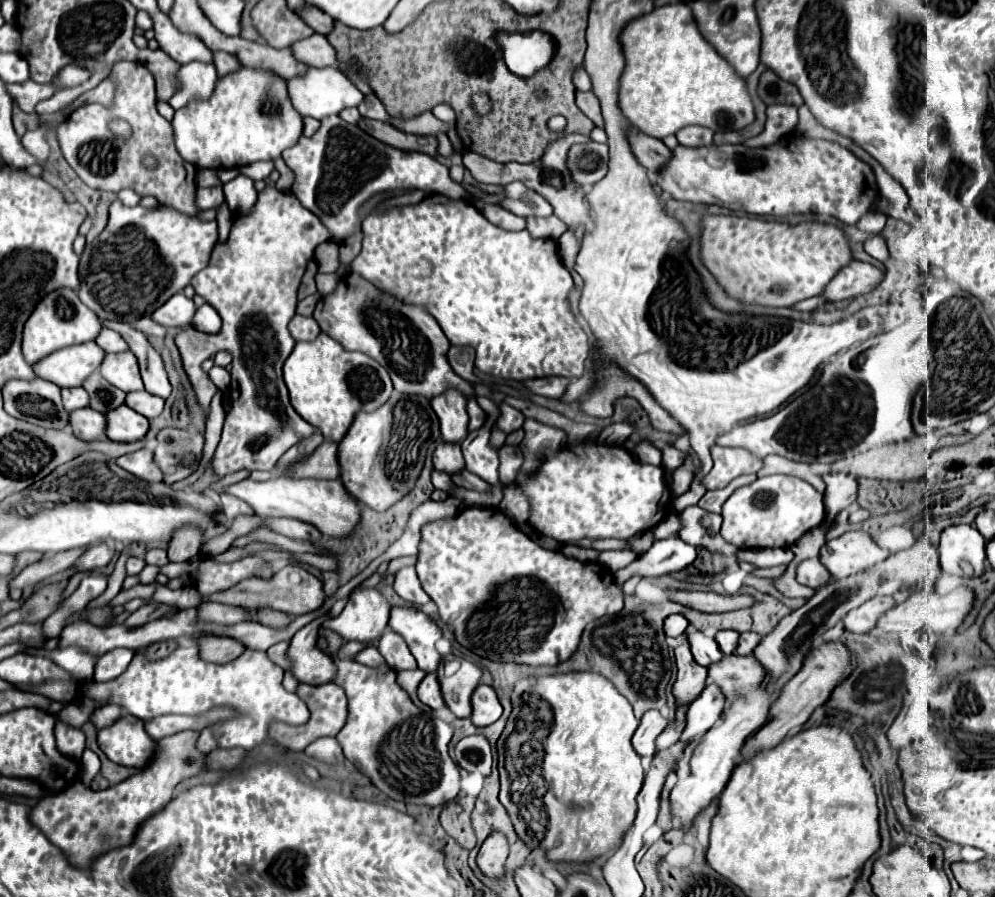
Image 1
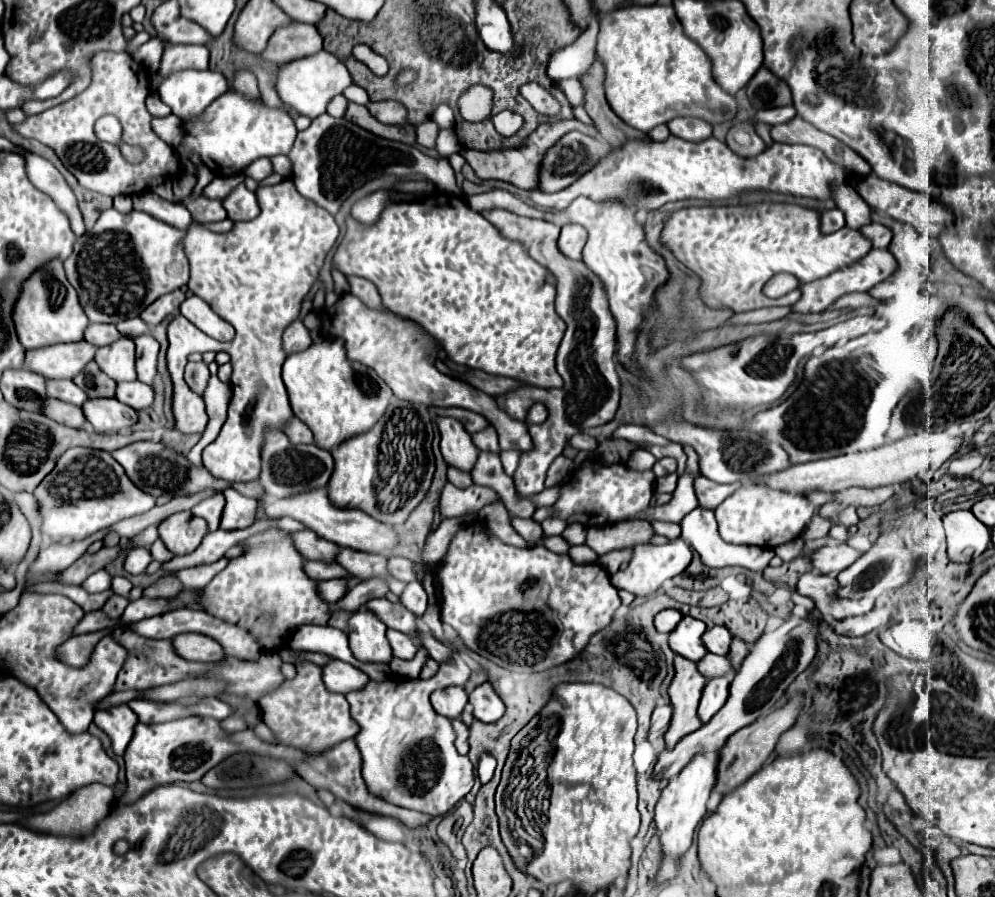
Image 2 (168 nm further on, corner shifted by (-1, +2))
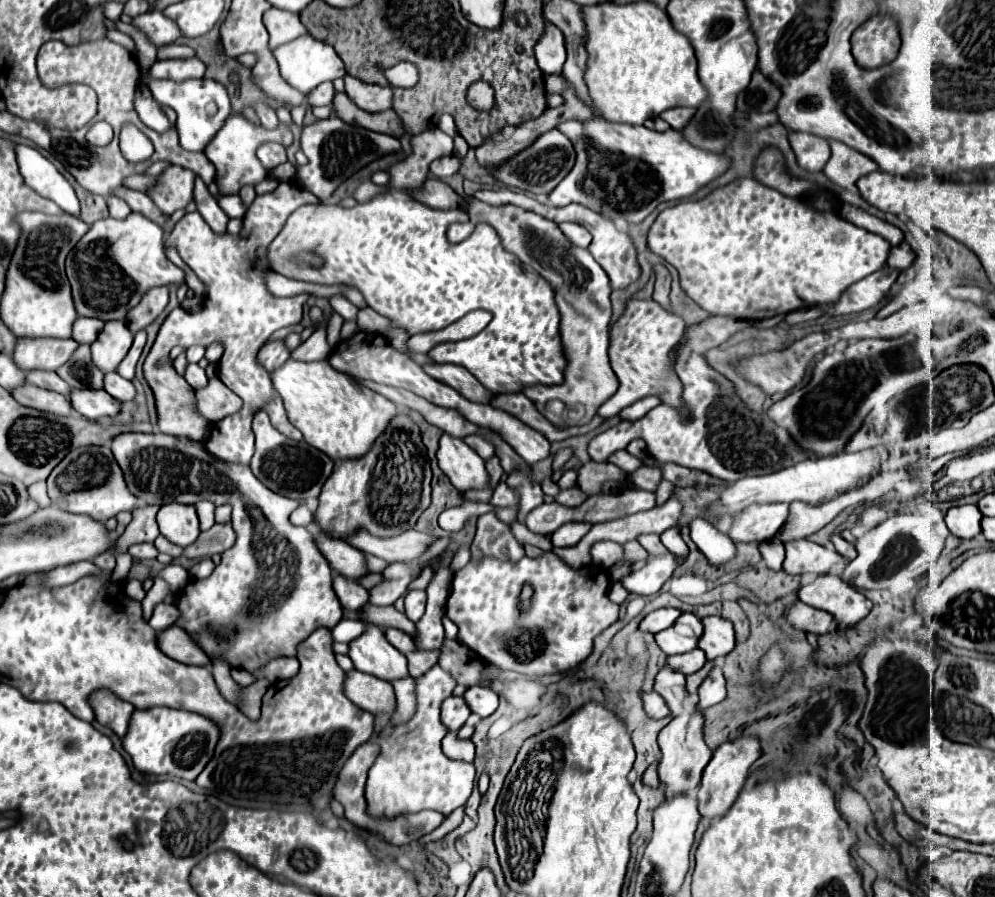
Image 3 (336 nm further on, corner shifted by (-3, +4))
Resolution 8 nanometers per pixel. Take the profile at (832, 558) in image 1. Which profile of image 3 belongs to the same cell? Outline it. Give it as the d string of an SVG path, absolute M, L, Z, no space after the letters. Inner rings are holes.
M796 539L786 543L786 561L784 561L786 573L826 575L840 561L844 561L844 557L838 551L826 549L808 539Z

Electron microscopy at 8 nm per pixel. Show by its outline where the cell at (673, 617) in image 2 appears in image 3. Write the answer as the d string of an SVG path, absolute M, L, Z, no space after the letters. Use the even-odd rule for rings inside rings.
M664 607L664 609L656 609L652 613L648 613L642 623L640 623L640 629L642 631L648 631L648 633L660 633L664 629L668 629L682 613L678 609L672 609L672 607Z

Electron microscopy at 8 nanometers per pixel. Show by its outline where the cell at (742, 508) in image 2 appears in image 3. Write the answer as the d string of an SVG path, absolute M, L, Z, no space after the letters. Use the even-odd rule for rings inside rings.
M764 503L750 505L742 513L732 517L732 527L728 537L738 543L764 543L776 537L788 519L788 503Z

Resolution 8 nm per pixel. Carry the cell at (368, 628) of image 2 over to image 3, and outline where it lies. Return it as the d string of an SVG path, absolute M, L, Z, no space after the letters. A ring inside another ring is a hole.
M366 623L366 631L350 643L348 657L362 673L370 673L384 681L402 679L408 675L406 657L388 643L384 627Z

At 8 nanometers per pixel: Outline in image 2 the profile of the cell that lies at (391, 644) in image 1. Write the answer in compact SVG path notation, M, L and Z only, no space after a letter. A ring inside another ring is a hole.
M388 629L388 641L394 651L394 657L398 657L398 659L414 659L414 655L418 653L418 647L410 639L410 635L400 633L396 629Z

